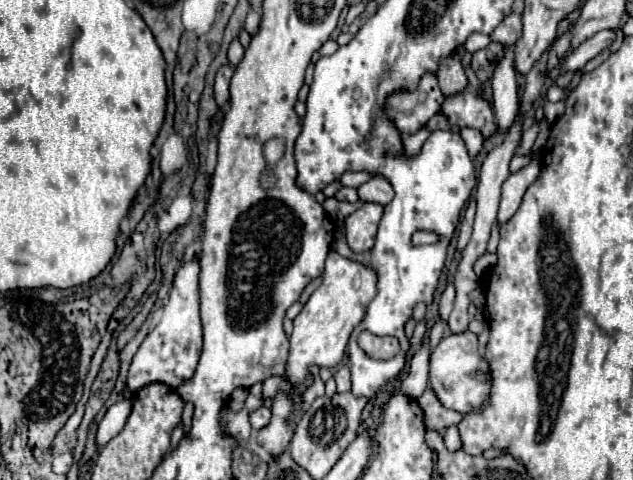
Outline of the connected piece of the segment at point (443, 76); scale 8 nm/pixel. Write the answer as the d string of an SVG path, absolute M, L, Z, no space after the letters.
M446 57L438 63L436 69L436 77L440 83L440 89L444 95L454 95L458 91L466 89L466 75L464 75L464 67L456 57Z

